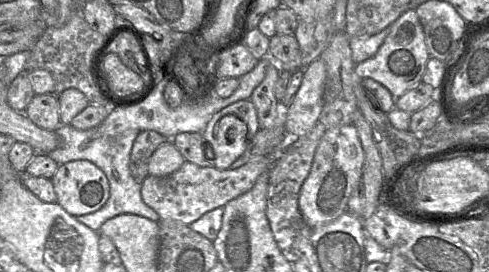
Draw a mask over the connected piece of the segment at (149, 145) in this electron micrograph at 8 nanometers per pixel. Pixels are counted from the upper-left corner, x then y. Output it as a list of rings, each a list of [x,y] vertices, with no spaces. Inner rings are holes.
[[[146,130],[136,137],[130,154],[129,169],[132,177],[140,184],[145,180],[148,173],[148,164],[151,156],[157,148],[168,139],[162,134]]]

